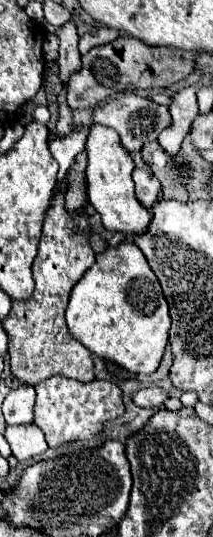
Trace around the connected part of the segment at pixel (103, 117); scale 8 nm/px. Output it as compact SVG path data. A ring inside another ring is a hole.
M127 92L127 94L119 96L119 98L103 104L101 108L97 108L93 112L93 122L109 126L109 128L115 128L119 132L121 144L129 152L133 152L133 150L139 150L143 144L157 140L157 136L161 134L161 130L165 130L171 124L171 114L169 114L167 106L155 104L153 100L149 100L145 96L139 96L135 92Z

